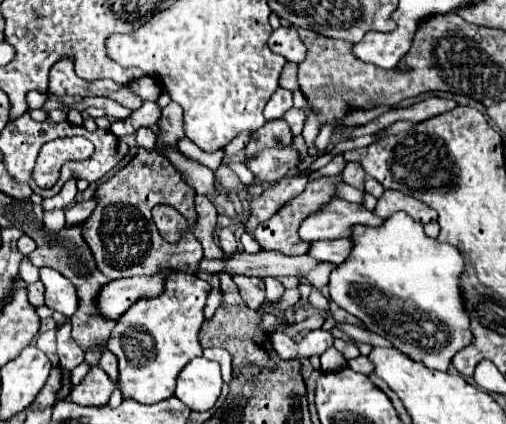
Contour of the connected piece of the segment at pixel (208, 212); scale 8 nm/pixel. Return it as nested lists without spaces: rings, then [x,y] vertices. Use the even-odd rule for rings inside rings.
[[[196,196],[196,210],[198,210],[198,222],[196,226],[188,226],[188,232],[192,232],[196,240],[202,244],[204,258],[214,258],[214,260],[224,258],[220,246],[214,244],[214,228],[218,220],[214,204],[206,196]]]

